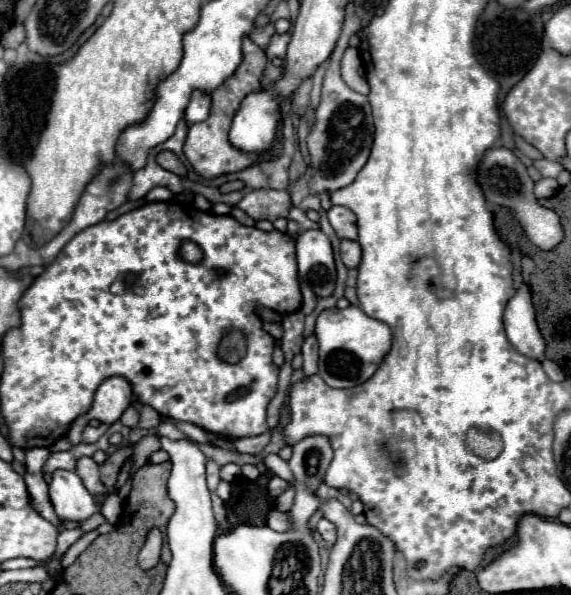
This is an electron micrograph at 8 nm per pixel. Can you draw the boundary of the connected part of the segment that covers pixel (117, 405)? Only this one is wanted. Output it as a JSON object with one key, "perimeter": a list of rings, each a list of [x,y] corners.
{"perimeter":[[[111,376],[111,378],[107,378],[97,388],[97,394],[95,394],[95,400],[93,400],[93,406],[91,406],[89,414],[77,418],[71,424],[73,432],[69,432],[69,434],[73,438],[79,438],[81,436],[79,432],[87,426],[87,422],[91,418],[101,420],[103,424],[117,422],[121,418],[121,414],[131,406],[131,400],[133,400],[133,390],[131,390],[131,384],[123,376]]]}

